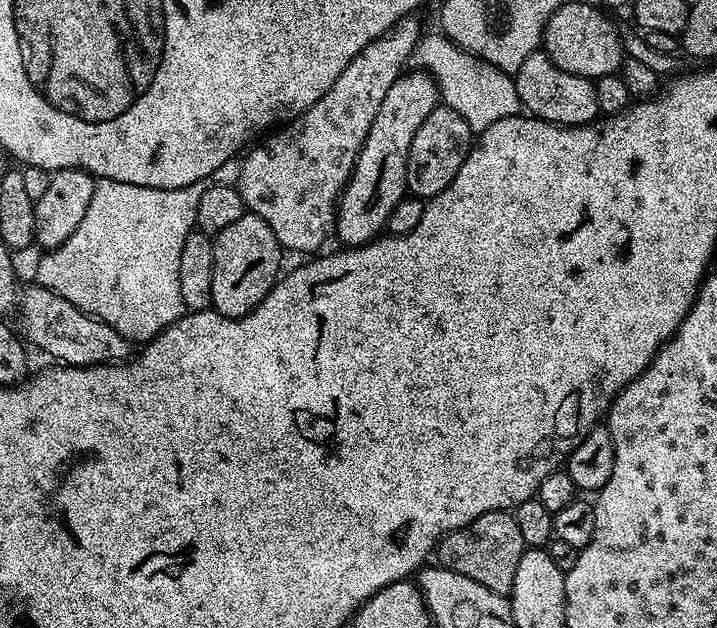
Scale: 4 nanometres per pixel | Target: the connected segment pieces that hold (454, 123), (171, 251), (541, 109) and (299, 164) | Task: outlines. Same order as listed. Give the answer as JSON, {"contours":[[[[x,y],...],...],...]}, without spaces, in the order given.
{"contours":[[[[437,106],[430,114],[430,118],[426,118],[422,126],[418,126],[418,134],[414,134],[414,142],[408,155],[407,191],[425,202],[431,200],[433,196],[442,194],[442,190],[446,190],[446,186],[454,182],[473,143],[474,133],[471,126],[462,118],[462,114]]],[[[97,179],[94,198],[90,198],[90,206],[82,222],[78,222],[78,230],[74,230],[62,246],[43,253],[44,257],[36,268],[35,283],[66,298],[66,302],[78,306],[78,310],[106,322],[129,342],[154,339],[185,315],[182,282],[178,282],[178,262],[182,259],[182,245],[196,228],[198,202],[202,194],[206,194],[208,186],[208,180],[199,180],[181,188],[151,188]]],[[[543,50],[532,52],[522,66],[518,67],[514,79],[521,109],[538,120],[551,124],[579,126],[591,124],[601,115],[595,83],[589,77],[562,70],[562,66],[554,63]]],[[[405,18],[395,24],[386,35],[366,45],[350,62],[350,66],[346,66],[346,70],[338,74],[338,82],[334,82],[334,86],[330,86],[330,90],[326,90],[326,94],[322,94],[322,98],[318,98],[318,102],[314,102],[310,110],[273,131],[267,139],[260,142],[265,144],[257,143],[251,149],[253,152],[248,157],[243,157],[238,181],[240,197],[244,199],[247,211],[262,218],[262,222],[266,222],[270,230],[274,230],[274,238],[278,238],[281,249],[316,254],[323,249],[320,247],[327,242],[328,236],[330,240],[333,235],[336,205],[352,176],[358,154],[366,142],[366,134],[370,134],[370,126],[374,126],[374,118],[382,106],[382,98],[386,98],[396,79],[404,75],[412,59],[414,46],[422,35],[422,29],[414,21],[415,19]]]]}

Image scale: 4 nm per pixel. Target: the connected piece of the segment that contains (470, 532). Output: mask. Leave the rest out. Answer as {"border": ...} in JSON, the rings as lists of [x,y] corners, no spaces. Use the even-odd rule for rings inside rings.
{"border":[[[511,511],[487,512],[465,528],[447,532],[439,542],[439,567],[454,570],[454,574],[466,574],[466,578],[474,578],[474,582],[486,586],[486,590],[494,590],[494,594],[508,596],[514,586],[514,573],[518,570],[518,562],[522,562],[522,554],[526,545],[522,538],[522,530],[518,530],[518,522]]]}

